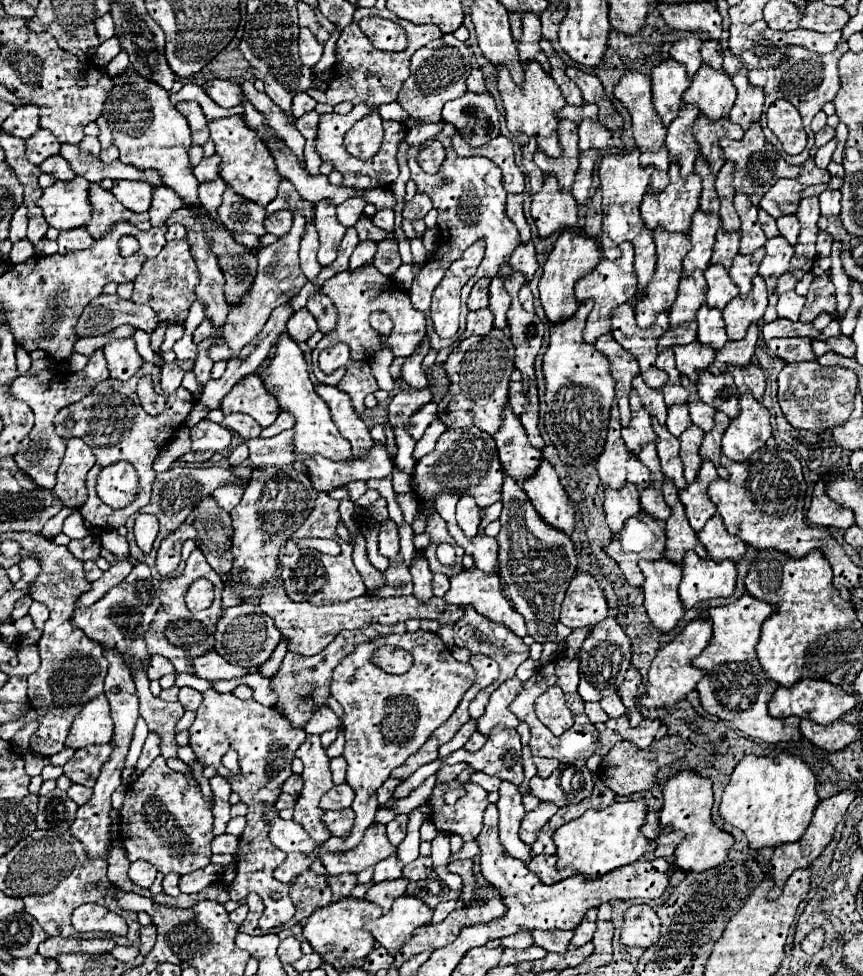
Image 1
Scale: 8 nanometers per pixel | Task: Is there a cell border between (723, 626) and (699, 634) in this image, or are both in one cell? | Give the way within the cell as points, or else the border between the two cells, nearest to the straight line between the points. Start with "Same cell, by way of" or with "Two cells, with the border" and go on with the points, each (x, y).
Two cells, with the border (704, 677), (705, 671), (694, 667), (692, 663), (713, 637), (713, 623), (707, 616)

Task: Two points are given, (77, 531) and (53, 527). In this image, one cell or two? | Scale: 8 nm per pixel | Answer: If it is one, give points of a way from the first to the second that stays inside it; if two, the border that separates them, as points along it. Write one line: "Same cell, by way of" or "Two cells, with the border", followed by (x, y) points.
Two cells, with the border (63, 532), (64, 521), (74, 511), (78, 510)

